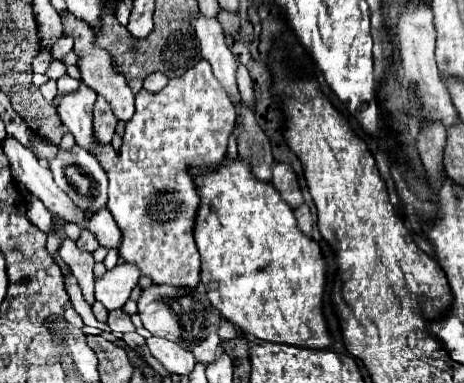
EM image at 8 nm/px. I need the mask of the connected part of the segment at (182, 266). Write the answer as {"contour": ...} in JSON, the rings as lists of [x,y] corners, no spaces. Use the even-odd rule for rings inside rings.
{"contour":[[[201,59],[195,67],[191,67],[185,75],[171,79],[161,93],[149,93],[141,89],[135,97],[137,111],[133,119],[127,123],[123,145],[119,153],[111,145],[99,145],[93,137],[93,105],[95,91],[81,83],[75,91],[61,95],[57,103],[57,113],[63,125],[75,135],[77,145],[91,151],[109,177],[109,203],[107,209],[115,217],[123,241],[119,247],[119,255],[125,261],[133,261],[139,265],[141,275],[153,279],[155,285],[177,285],[177,287],[197,287],[199,283],[199,253],[193,241],[193,219],[199,207],[199,197],[195,191],[195,183],[189,175],[187,167],[215,167],[225,159],[227,139],[235,127],[235,107],[223,89],[223,85],[215,79],[211,65]]]}

